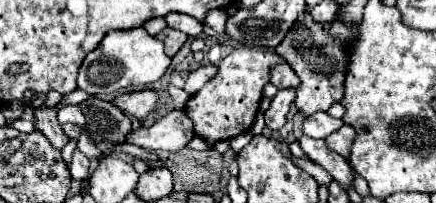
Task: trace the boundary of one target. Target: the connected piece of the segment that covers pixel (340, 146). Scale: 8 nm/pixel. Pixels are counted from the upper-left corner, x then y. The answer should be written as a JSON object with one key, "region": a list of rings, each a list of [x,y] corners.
{"region":[[[343,124],[337,132],[333,132],[325,142],[327,142],[327,146],[331,148],[331,150],[335,150],[337,154],[341,154],[345,160],[349,160],[349,148],[351,148],[351,144],[353,144],[353,136],[355,136],[355,132],[351,130],[351,126],[349,124]]]}

